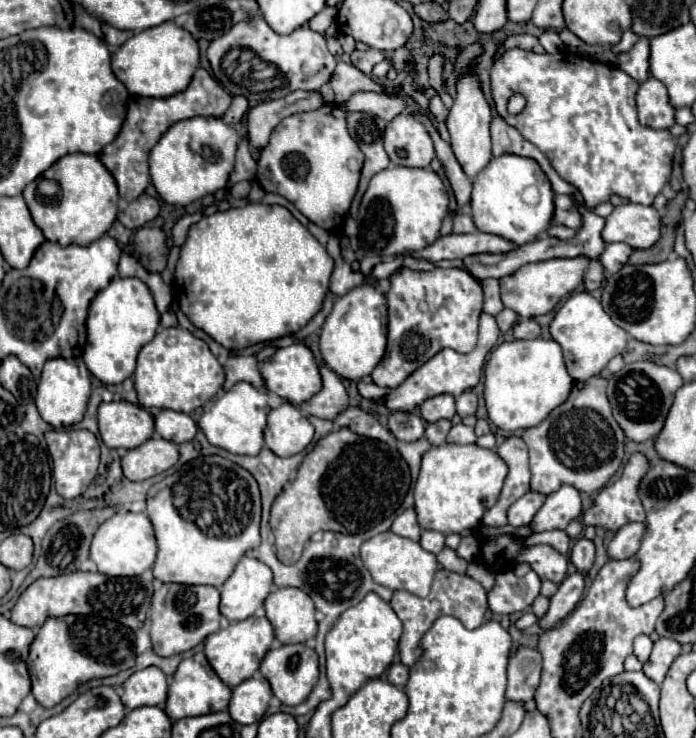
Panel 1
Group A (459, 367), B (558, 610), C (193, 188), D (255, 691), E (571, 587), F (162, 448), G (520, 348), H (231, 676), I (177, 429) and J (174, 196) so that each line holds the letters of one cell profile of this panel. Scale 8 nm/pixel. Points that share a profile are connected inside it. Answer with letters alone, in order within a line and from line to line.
A
B E
C J
D
F
G
H
I

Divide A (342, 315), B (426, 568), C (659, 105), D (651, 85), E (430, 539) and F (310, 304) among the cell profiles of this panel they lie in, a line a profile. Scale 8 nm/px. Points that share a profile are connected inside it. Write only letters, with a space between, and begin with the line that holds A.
A
B
C D
E
F

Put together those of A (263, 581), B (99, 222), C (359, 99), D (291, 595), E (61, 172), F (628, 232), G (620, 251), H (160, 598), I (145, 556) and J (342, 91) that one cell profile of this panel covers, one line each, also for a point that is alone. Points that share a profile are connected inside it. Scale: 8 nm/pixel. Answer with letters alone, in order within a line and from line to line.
A
B E
C
D
F
G
H
I
J

